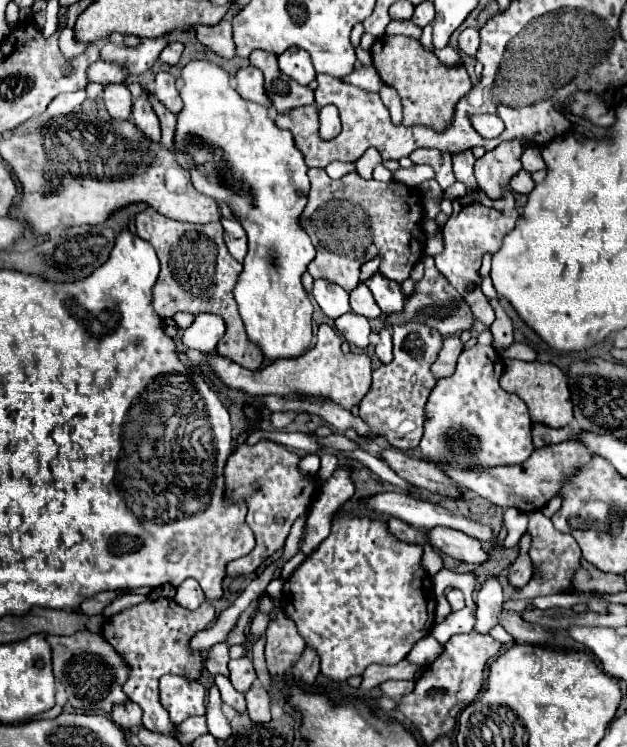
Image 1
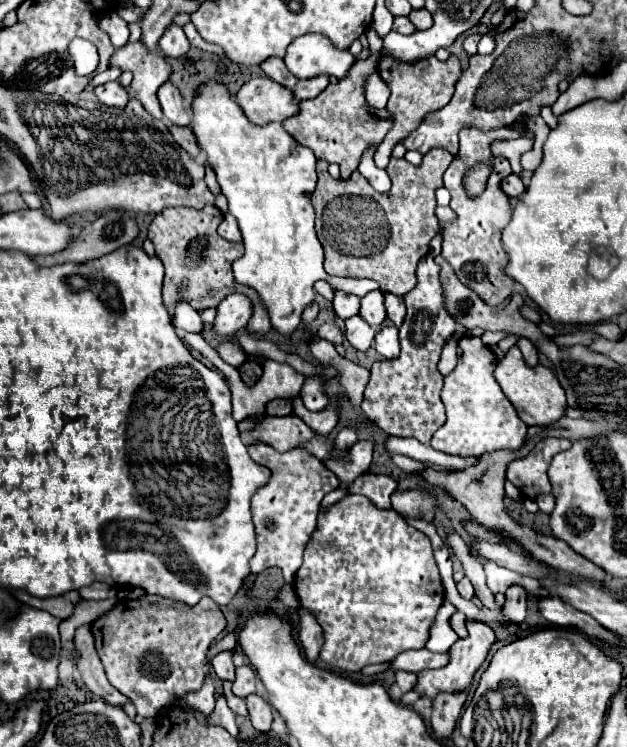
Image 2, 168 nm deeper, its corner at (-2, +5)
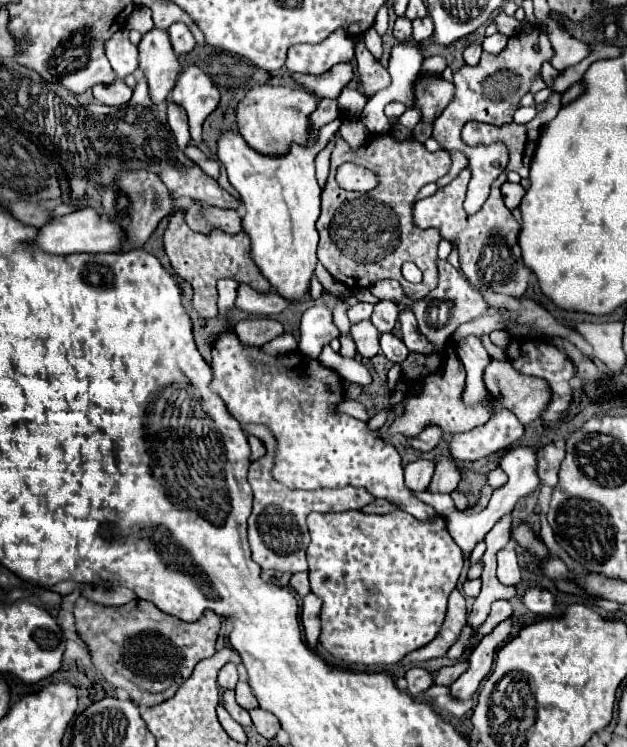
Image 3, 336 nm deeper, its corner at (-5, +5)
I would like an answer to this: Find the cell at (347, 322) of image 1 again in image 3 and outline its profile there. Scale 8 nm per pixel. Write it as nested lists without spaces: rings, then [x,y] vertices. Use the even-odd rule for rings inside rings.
[[[369,320],[353,324],[351,336],[357,344],[357,354],[361,358],[373,358],[379,354],[379,332],[373,328],[373,324]]]

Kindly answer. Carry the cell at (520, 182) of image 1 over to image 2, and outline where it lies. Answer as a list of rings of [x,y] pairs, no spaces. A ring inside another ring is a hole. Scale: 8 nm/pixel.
[[[510,174],[508,178],[504,178],[502,188],[504,188],[504,192],[508,196],[520,196],[526,190],[526,186],[524,186],[524,182],[522,182],[522,178],[518,174]]]

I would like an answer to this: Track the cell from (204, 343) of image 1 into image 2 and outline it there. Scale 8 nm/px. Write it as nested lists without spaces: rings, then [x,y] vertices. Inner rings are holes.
[[[242,294],[224,298],[216,308],[216,320],[212,324],[212,332],[218,336],[234,336],[238,330],[246,326],[250,320],[250,300]]]

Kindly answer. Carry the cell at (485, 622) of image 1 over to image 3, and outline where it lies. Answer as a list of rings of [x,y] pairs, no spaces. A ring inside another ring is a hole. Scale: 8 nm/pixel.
[[[503,548],[497,552],[497,576],[503,584],[517,584],[521,580],[521,568],[517,564],[515,548]]]

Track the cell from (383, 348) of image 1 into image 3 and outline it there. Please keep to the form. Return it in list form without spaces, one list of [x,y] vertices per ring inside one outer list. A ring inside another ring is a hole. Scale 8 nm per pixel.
[[[381,334],[381,350],[393,364],[401,364],[409,356],[407,346],[395,334]]]

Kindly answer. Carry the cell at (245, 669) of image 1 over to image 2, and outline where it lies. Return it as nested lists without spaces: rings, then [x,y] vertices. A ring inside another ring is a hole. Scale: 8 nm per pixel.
[[[250,666],[236,668],[236,680],[234,680],[232,692],[240,698],[246,698],[248,694],[256,692],[256,672]]]

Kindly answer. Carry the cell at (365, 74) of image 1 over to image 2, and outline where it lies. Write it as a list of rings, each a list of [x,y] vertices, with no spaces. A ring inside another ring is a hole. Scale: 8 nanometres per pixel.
[[[298,36],[286,50],[284,62],[296,78],[316,78],[320,74],[346,78],[354,66],[350,52],[340,52],[324,36]]]

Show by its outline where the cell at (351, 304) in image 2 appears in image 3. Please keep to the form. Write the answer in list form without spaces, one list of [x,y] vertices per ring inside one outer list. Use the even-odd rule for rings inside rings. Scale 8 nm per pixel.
[[[359,302],[359,304],[355,304],[355,306],[349,308],[349,320],[351,320],[351,324],[369,320],[371,314],[373,314],[373,304],[367,304],[367,302]]]

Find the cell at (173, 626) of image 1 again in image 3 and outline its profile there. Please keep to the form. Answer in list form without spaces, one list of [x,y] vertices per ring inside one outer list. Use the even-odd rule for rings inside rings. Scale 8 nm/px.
[[[81,596],[73,606],[73,614],[77,634],[85,642],[93,666],[111,686],[125,688],[137,706],[153,706],[171,698],[191,676],[195,664],[215,654],[221,628],[221,618],[213,612],[205,612],[197,622],[189,624],[167,616],[145,600],[133,600],[125,606],[103,606]],[[147,642],[149,650],[145,650]],[[143,692],[151,698],[141,698]]]

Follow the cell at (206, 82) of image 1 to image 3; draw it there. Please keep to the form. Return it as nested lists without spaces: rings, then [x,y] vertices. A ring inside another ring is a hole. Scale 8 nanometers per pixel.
[[[337,118],[321,129],[318,142],[313,147],[295,146],[293,152],[283,156],[283,158],[259,156],[259,152],[251,150],[245,144],[245,140],[241,140],[241,136],[237,132],[225,132],[217,144],[219,162],[227,168],[227,176],[231,180],[233,188],[239,192],[243,208],[245,208],[243,230],[251,238],[251,256],[253,256],[255,264],[259,266],[261,274],[271,282],[271,286],[283,298],[287,298],[291,302],[299,302],[305,298],[305,292],[309,290],[309,280],[315,272],[317,240],[319,240],[315,222],[317,222],[319,212],[321,212],[321,188],[319,188],[317,178],[315,178],[315,156],[325,148],[333,134],[340,128],[342,122],[339,119],[342,118]]]

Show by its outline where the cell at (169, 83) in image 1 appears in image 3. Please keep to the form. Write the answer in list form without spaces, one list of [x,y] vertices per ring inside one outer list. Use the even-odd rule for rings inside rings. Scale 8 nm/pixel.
[[[173,104],[167,108],[167,114],[169,114],[169,126],[171,126],[171,132],[175,134],[177,146],[181,150],[187,148],[187,144],[191,142],[189,128],[187,128],[187,114],[183,112],[183,108],[175,108]]]

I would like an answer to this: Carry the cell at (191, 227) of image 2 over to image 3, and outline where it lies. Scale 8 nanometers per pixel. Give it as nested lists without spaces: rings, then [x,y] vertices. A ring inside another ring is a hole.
[[[175,212],[173,216],[169,216],[169,228],[165,232],[163,242],[165,242],[165,252],[171,260],[173,270],[191,284],[193,308],[203,318],[217,316],[217,288],[215,286],[217,286],[217,280],[221,280],[221,278],[239,280],[261,292],[267,292],[271,288],[267,278],[259,272],[259,268],[251,260],[251,242],[245,232],[225,234],[219,230],[213,230],[209,236],[205,236],[205,234],[193,232],[187,226],[183,212]]]

